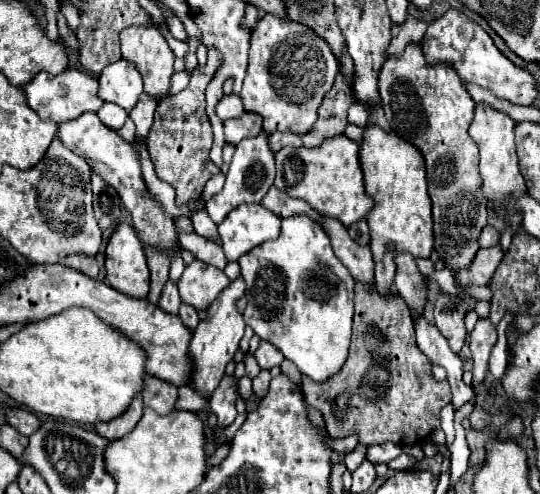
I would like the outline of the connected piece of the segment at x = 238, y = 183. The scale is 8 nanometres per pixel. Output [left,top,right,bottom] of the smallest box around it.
[204,133,274,225]

